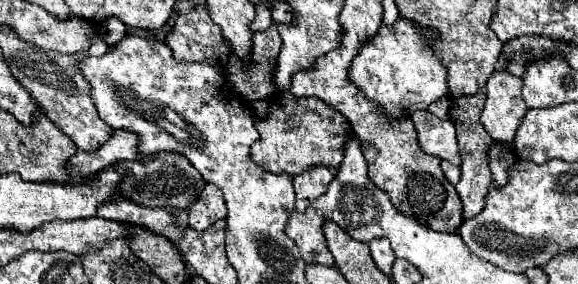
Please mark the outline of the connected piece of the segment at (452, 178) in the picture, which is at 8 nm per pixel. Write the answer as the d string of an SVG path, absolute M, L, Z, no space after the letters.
M441 161L441 169L443 169L443 173L445 173L449 183L453 183L453 185L459 183L459 177L461 177L461 169L459 167L455 167L455 165L447 163L447 161Z

